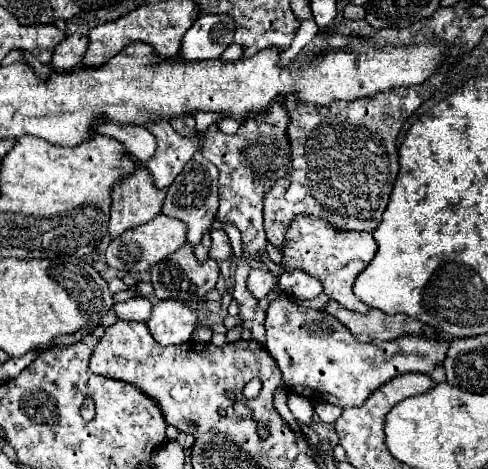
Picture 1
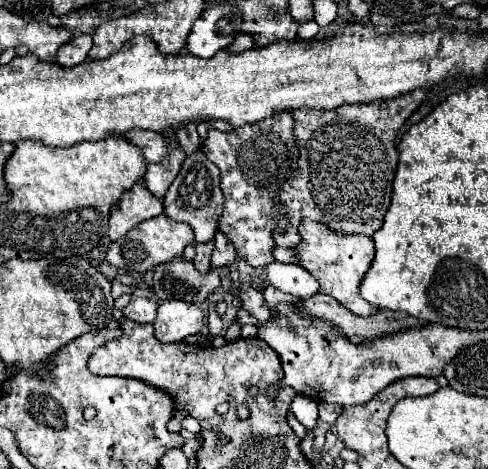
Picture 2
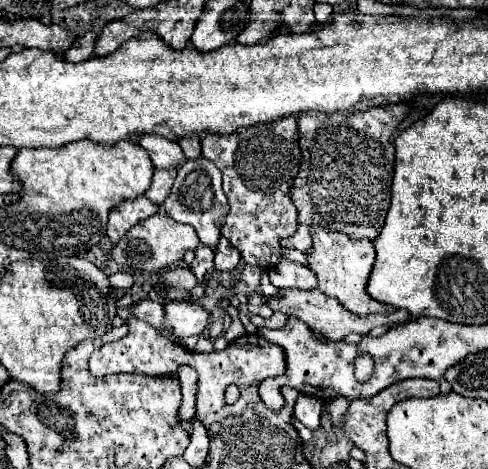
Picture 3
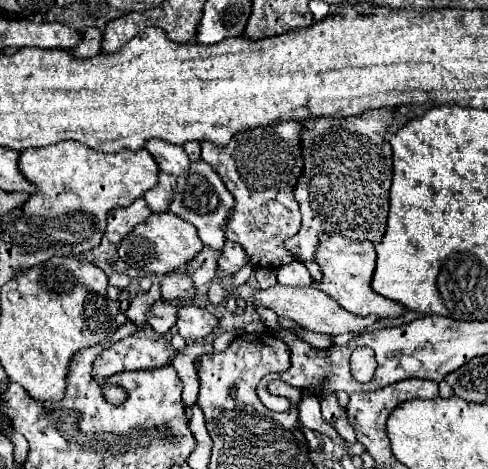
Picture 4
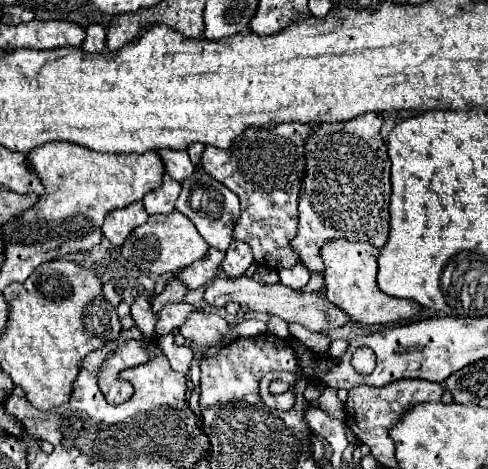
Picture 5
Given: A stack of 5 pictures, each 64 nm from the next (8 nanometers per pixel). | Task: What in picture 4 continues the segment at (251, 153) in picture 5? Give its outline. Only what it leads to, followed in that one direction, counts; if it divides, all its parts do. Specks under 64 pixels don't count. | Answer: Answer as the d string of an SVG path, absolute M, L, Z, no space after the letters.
M290 120L268 128L238 132L224 148L216 148L208 142L202 148L202 160L212 164L224 186L236 198L234 214L226 226L226 238L242 244L254 266L276 270L294 260L286 250L284 240L294 236L300 228L300 210L294 200L294 188L302 174L302 132L304 124Z

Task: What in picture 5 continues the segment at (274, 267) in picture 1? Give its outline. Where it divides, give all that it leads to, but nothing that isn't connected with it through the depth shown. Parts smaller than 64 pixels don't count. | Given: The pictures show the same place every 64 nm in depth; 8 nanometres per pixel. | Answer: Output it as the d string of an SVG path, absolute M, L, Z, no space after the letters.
M296 264L294 268L284 268L284 270L278 272L278 276L280 276L280 282L284 286L290 286L294 290L304 288L308 284L308 278L310 278L308 270L302 264Z

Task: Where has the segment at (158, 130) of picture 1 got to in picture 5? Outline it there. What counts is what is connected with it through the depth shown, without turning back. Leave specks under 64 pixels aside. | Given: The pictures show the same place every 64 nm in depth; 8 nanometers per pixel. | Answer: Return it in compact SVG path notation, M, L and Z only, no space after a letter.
M164 174L164 182L158 190L150 192L148 196L144 196L144 208L146 212L152 216L152 214L170 214L180 196L180 184L176 180L172 180L168 174Z

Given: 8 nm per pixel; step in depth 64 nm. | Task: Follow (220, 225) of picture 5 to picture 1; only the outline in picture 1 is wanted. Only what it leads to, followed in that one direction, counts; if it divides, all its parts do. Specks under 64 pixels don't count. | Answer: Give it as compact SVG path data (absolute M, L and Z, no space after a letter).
M198 150L186 162L184 170L176 176L176 180L170 184L162 212L172 216L172 218L182 220L184 224L188 224L186 238L188 238L190 246L196 246L196 244L200 244L202 236L212 230L212 224L214 224L216 214L218 214L218 204L220 204L220 198L218 198L218 168L210 160L206 160L202 156L202 152Z

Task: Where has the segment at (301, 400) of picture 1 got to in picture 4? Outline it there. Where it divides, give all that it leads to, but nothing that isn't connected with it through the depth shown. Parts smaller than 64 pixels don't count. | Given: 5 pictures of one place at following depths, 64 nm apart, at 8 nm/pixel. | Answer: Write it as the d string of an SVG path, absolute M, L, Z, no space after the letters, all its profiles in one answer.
M304 396L302 398L302 402L300 402L300 422L302 422L302 426L306 426L306 428L310 428L314 432L320 432L322 436L328 436L338 446L344 444L344 438L338 434L338 430L334 428L334 424L326 422L322 418L320 402L318 402L316 396Z

